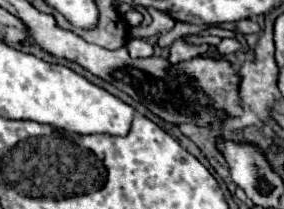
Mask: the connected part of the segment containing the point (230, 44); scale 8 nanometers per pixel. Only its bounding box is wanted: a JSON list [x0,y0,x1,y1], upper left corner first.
[217,38,241,56]

